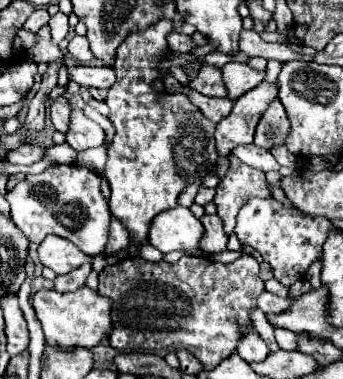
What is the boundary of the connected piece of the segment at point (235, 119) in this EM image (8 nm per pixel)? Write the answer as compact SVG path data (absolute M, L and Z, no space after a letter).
M268 81L236 99L230 115L216 125L218 153L230 155L236 145L252 143L256 125L274 99L278 99L278 83Z

